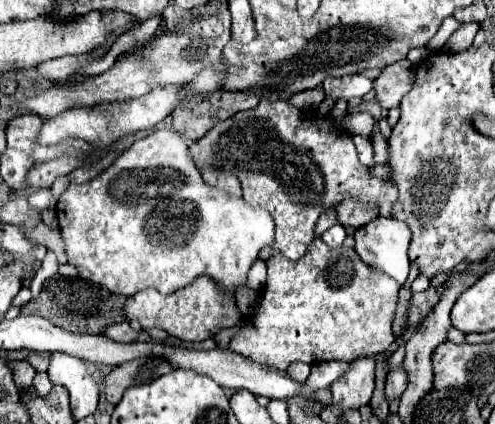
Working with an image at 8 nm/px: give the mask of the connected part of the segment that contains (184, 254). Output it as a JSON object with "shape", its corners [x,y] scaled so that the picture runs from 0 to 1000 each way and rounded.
{"shape":[[[317,307],[289,330],[277,330],[265,349],[257,349],[228,382],[224,396],[216,396],[192,425],[172,429],[172,434],[147,434],[143,429],[139,443],[123,458],[123,467],[115,476],[115,519],[119,519],[123,561],[131,571],[131,590],[135,590],[135,604],[139,604],[139,623],[152,623],[160,632],[164,656],[184,660],[200,675],[212,675],[220,689],[248,693],[248,698],[269,698],[281,684],[293,684],[293,679],[305,679],[305,675],[317,679],[325,693],[345,693],[345,689],[370,679],[370,675],[382,675],[398,651],[410,651],[410,646],[438,660],[442,679],[475,689],[479,675],[495,670],[499,642],[503,642],[507,623],[519,613],[523,590],[552,566],[552,514],[547,514],[547,505],[539,505],[539,495],[531,495],[531,491],[515,491],[515,486],[499,481],[491,467],[475,467],[446,443],[414,434],[414,425],[406,420],[406,406],[390,387],[390,373],[382,368],[378,330],[370,321],[362,321],[354,307]]]}

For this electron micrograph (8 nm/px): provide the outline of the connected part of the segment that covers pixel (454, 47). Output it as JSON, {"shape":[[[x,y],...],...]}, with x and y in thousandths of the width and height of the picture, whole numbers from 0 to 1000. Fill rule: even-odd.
{"shape":[[[943,52],[943,57],[931,57],[927,71],[919,71],[907,90],[907,104],[899,108],[899,118],[911,118],[911,123],[931,123],[931,118],[943,118],[952,113],[956,104],[956,90],[968,71],[968,57],[964,52]]]}

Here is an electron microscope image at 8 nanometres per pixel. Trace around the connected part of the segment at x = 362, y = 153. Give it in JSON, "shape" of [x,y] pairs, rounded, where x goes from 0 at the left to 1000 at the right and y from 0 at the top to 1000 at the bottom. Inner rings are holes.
{"shape":[[[713,321],[713,335],[721,344],[721,358],[725,358],[725,377],[737,387],[737,392],[758,392],[754,382],[754,344],[749,344],[749,330],[737,325],[737,321]]]}

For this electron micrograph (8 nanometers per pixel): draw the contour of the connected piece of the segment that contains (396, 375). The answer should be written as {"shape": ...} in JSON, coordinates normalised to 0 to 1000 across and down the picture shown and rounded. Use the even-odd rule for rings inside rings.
{"shape":[[[802,863],[782,882],[782,910],[778,910],[778,934],[790,948],[794,939],[806,939],[822,915],[822,877],[814,863]]]}

